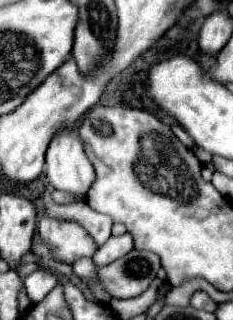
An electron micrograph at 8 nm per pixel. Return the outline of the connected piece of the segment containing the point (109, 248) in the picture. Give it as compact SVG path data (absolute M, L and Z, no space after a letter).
M121 234L121 236L111 236L103 246L97 248L95 256L93 256L93 262L97 266L103 266L103 264L111 264L113 260L117 258L123 258L125 254L129 254L133 250L133 238L131 234Z

